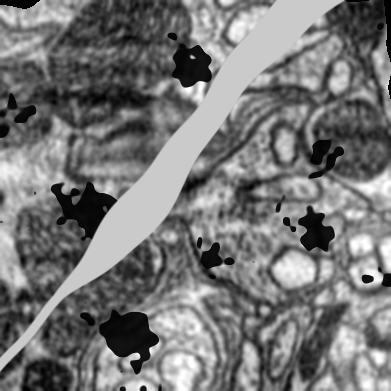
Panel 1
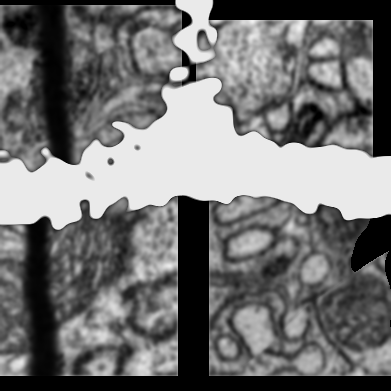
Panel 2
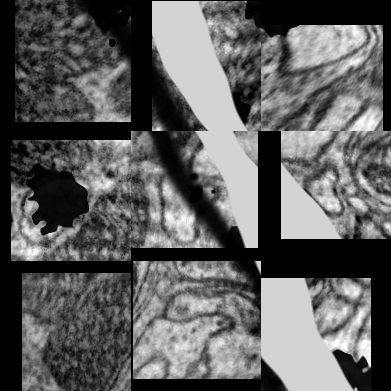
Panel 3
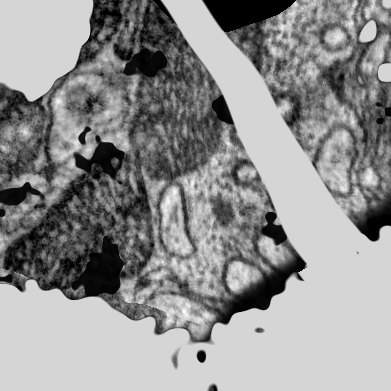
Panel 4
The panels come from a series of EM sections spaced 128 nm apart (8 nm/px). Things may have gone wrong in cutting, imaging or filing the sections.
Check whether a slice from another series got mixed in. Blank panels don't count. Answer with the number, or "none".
none

